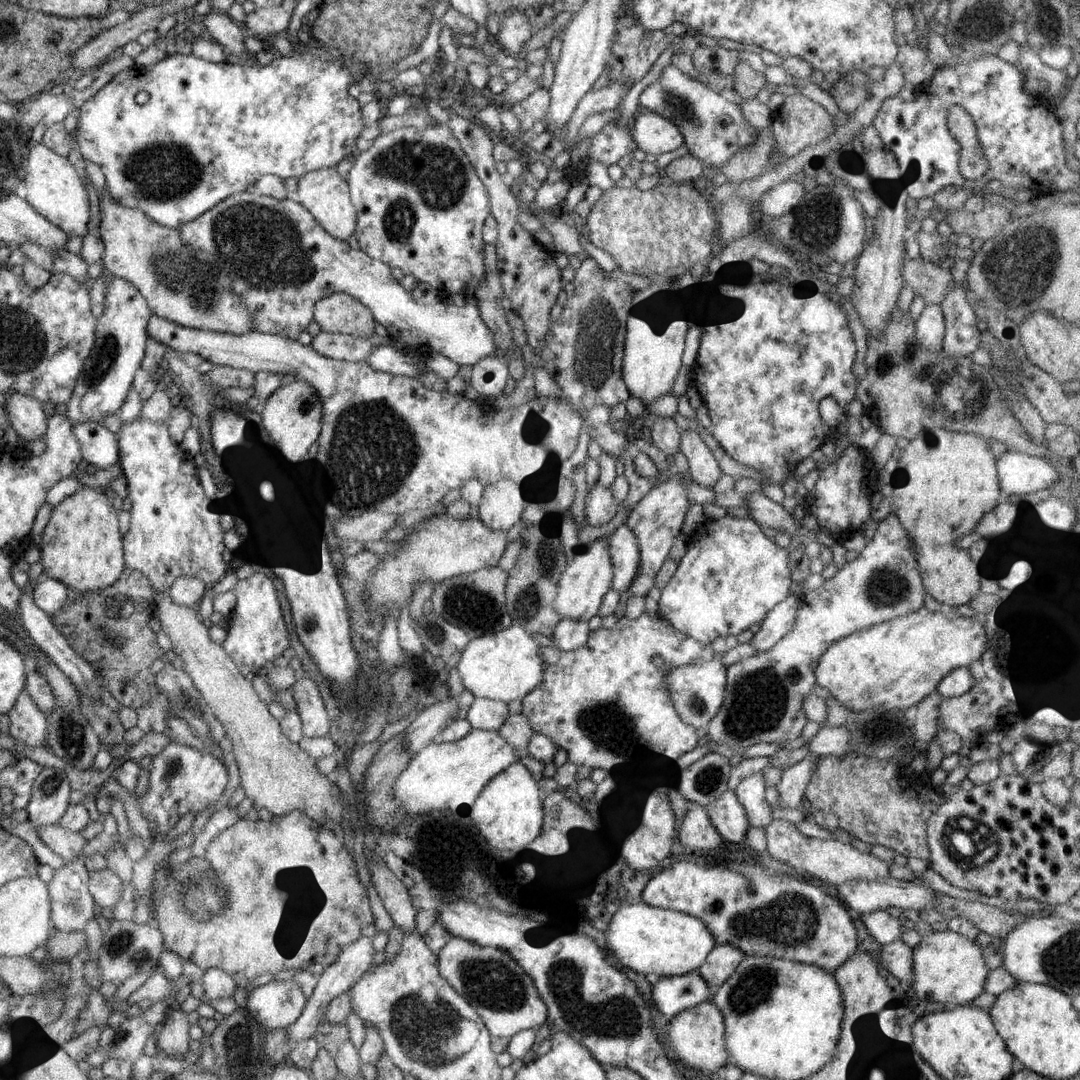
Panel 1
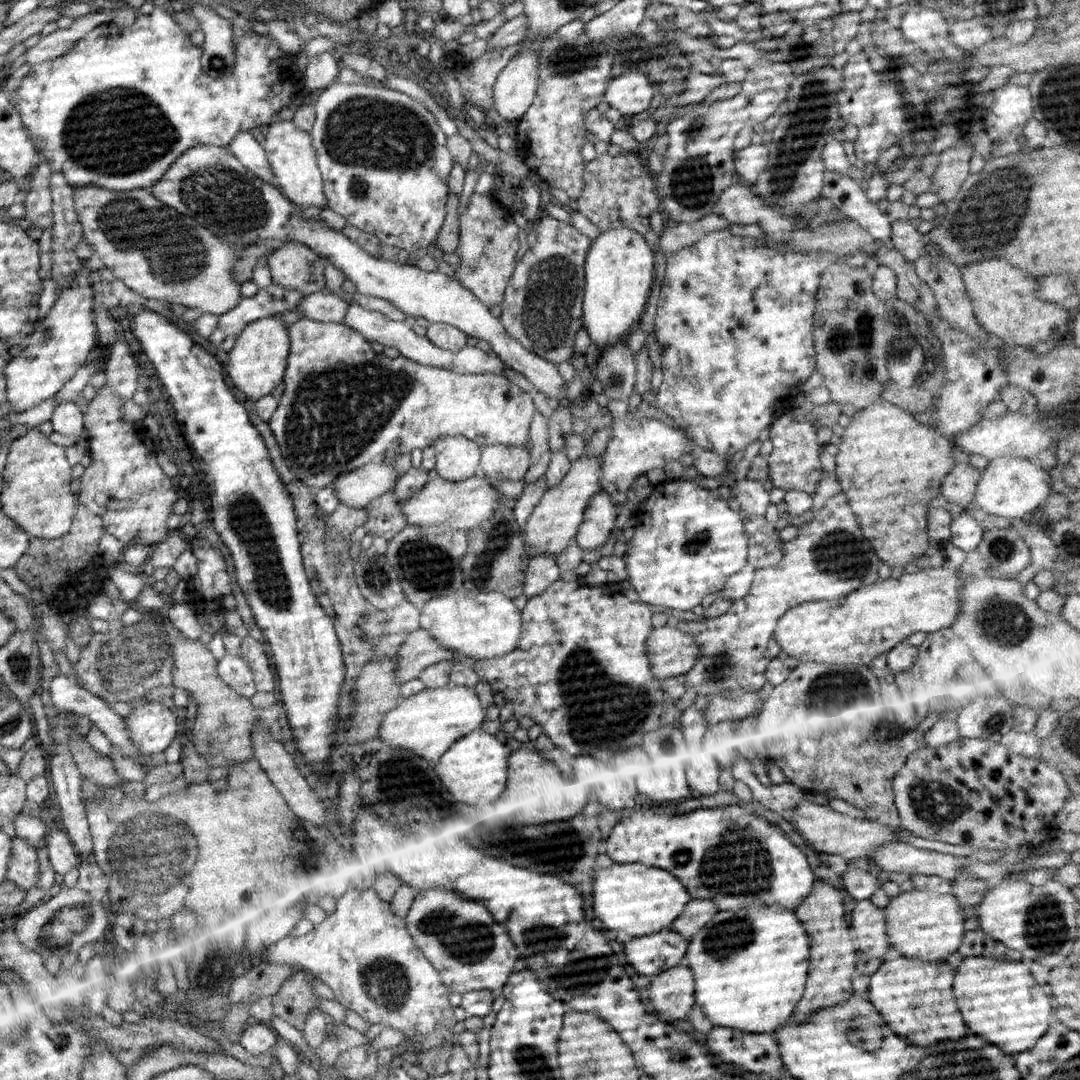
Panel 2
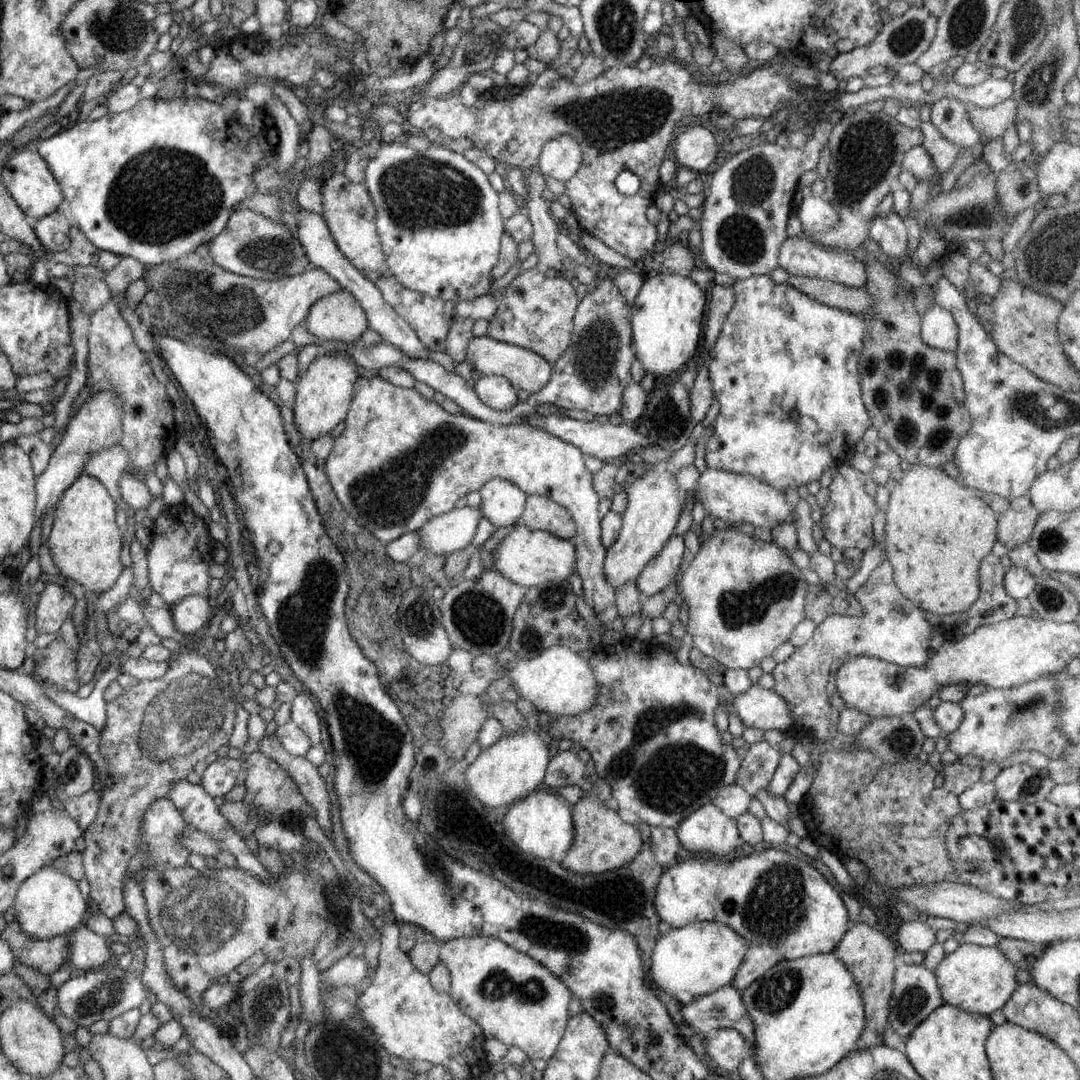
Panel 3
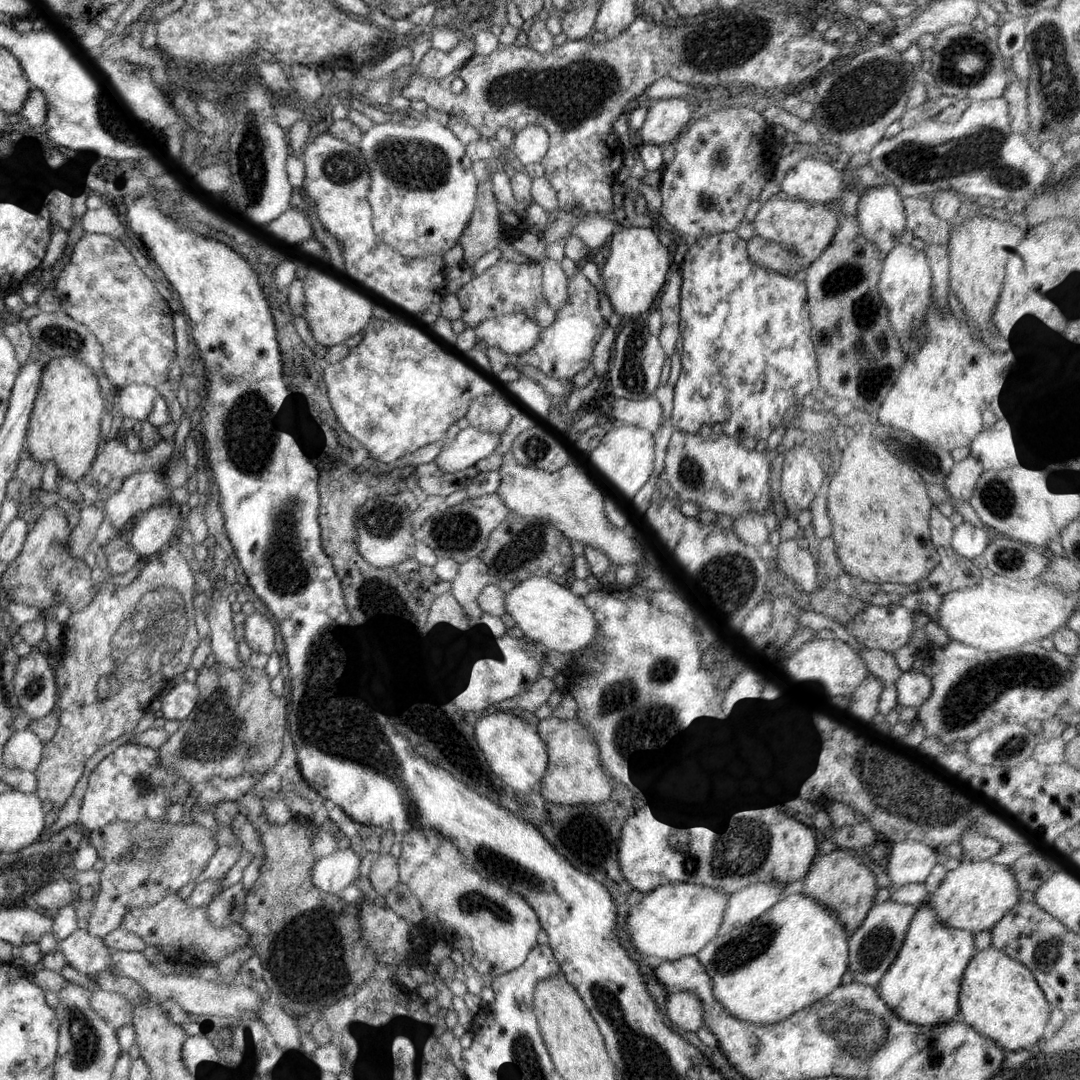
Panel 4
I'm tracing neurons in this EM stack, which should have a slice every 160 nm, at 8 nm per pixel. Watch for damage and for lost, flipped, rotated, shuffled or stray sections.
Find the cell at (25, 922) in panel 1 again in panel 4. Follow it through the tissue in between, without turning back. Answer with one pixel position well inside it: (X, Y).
(9, 822)

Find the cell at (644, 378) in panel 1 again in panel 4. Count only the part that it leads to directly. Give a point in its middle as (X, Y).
(634, 275)

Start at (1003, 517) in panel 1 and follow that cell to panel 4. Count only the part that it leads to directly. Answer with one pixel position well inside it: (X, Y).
(963, 478)

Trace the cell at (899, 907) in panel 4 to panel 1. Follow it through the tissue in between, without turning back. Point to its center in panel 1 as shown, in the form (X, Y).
(897, 956)

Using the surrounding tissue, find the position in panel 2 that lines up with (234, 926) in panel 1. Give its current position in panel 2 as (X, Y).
(182, 883)

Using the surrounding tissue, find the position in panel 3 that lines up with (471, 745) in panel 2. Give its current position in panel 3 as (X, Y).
(523, 804)

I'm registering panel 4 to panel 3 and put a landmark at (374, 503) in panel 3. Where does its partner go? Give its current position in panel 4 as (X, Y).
(362, 430)

